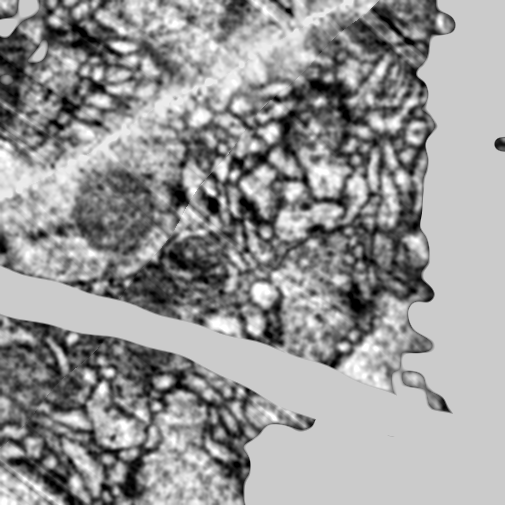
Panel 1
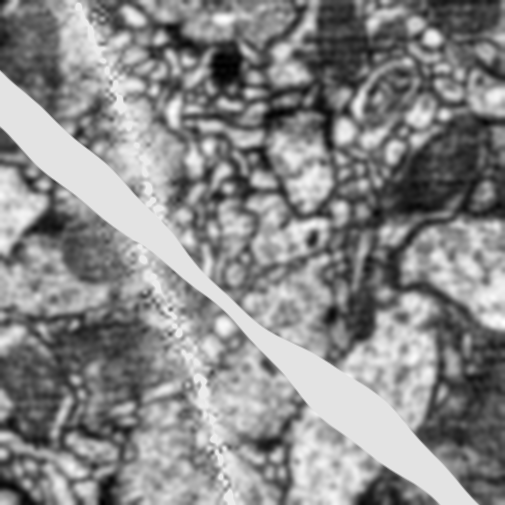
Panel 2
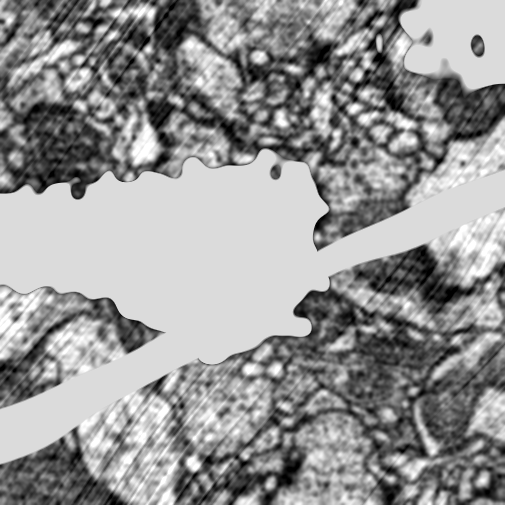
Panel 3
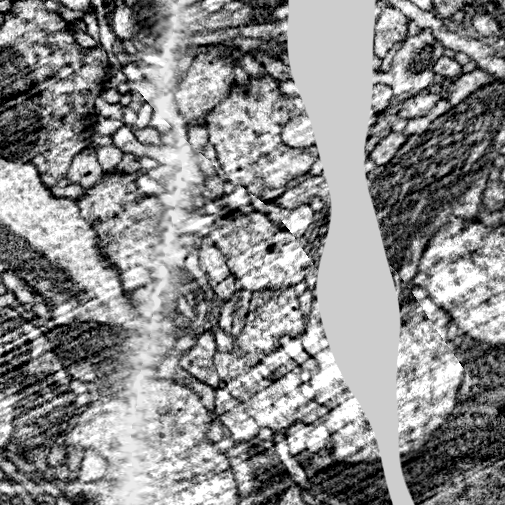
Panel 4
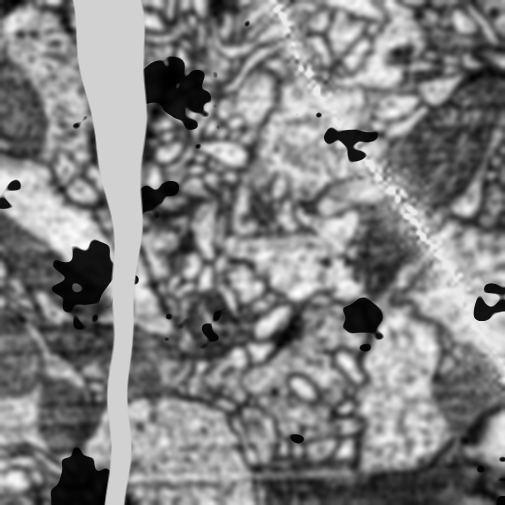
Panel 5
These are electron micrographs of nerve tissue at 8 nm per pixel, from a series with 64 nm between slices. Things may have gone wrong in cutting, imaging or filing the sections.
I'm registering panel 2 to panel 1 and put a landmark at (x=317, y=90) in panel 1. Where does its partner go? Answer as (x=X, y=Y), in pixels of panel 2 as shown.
(x=298, y=117)

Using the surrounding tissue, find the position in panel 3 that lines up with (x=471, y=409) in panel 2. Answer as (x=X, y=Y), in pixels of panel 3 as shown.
(x=40, y=470)

